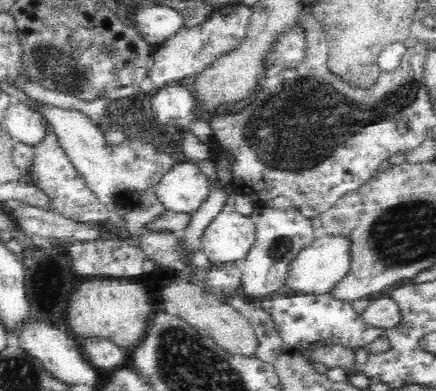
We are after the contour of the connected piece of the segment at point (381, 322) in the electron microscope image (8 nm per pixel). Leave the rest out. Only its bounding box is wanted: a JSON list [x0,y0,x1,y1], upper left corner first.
[359,297,402,331]

